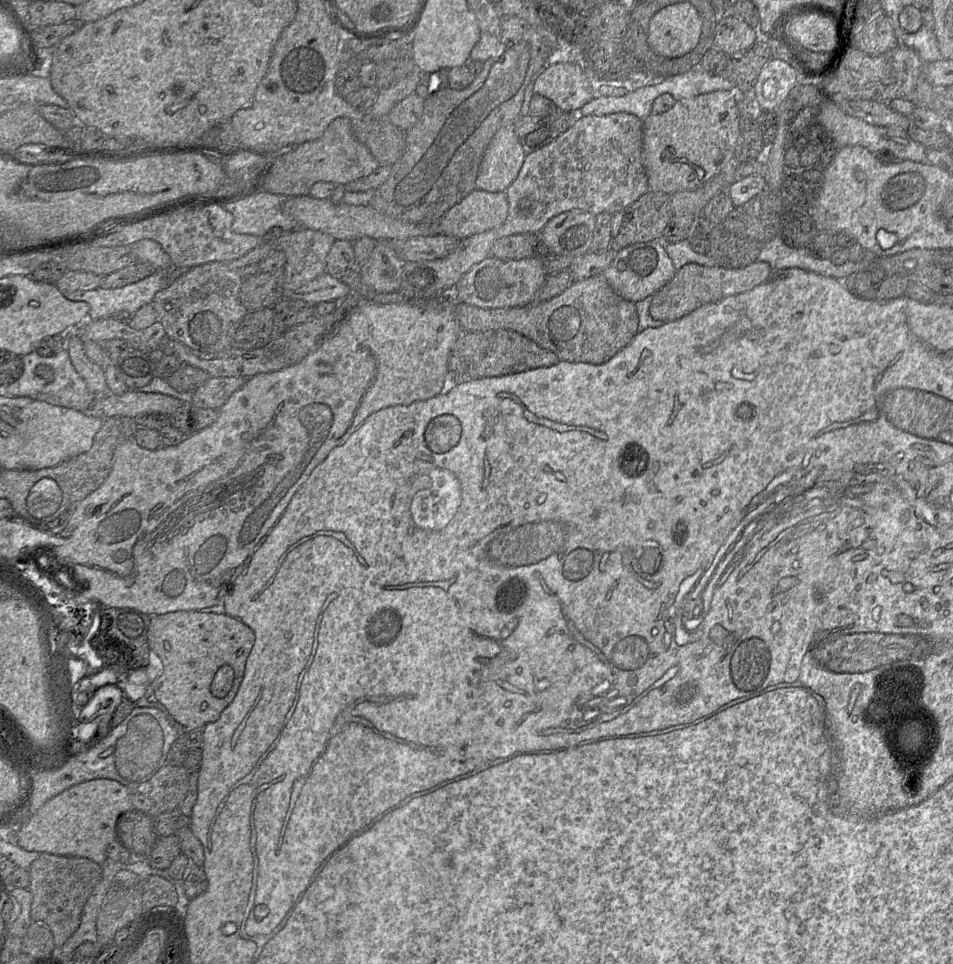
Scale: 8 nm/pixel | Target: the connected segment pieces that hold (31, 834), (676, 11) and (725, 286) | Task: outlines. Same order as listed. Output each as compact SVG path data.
M110 779L89 780L49 799L16 834L7 834L6 837L27 851L85 857L102 864L107 846L115 840L119 816L130 809L134 809L130 788Z
M677 2L661 8L650 20L648 44L665 57L679 57L699 42L702 18L690 2Z
M758 260L738 269L718 266L706 267L695 263L685 264L676 270L673 278L652 296L649 306L650 316L662 322L677 320L704 304L716 302L755 288L764 282L772 271L768 263Z

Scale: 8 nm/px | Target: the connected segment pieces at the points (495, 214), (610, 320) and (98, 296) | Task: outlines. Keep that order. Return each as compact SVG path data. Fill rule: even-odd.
M474 189L436 222L436 232L462 240L500 226L507 215L505 192Z
M603 275L574 281L552 299L520 307L481 308L456 303L455 316L462 333L515 330L555 353L559 360L590 364L608 361L638 333L635 303L619 296Z
M155 271L137 282L119 288L98 287L93 290L62 294L69 300L86 302L89 305L88 320L98 320L107 317L118 317L128 320L142 306L151 303L155 294L167 286L167 272Z

